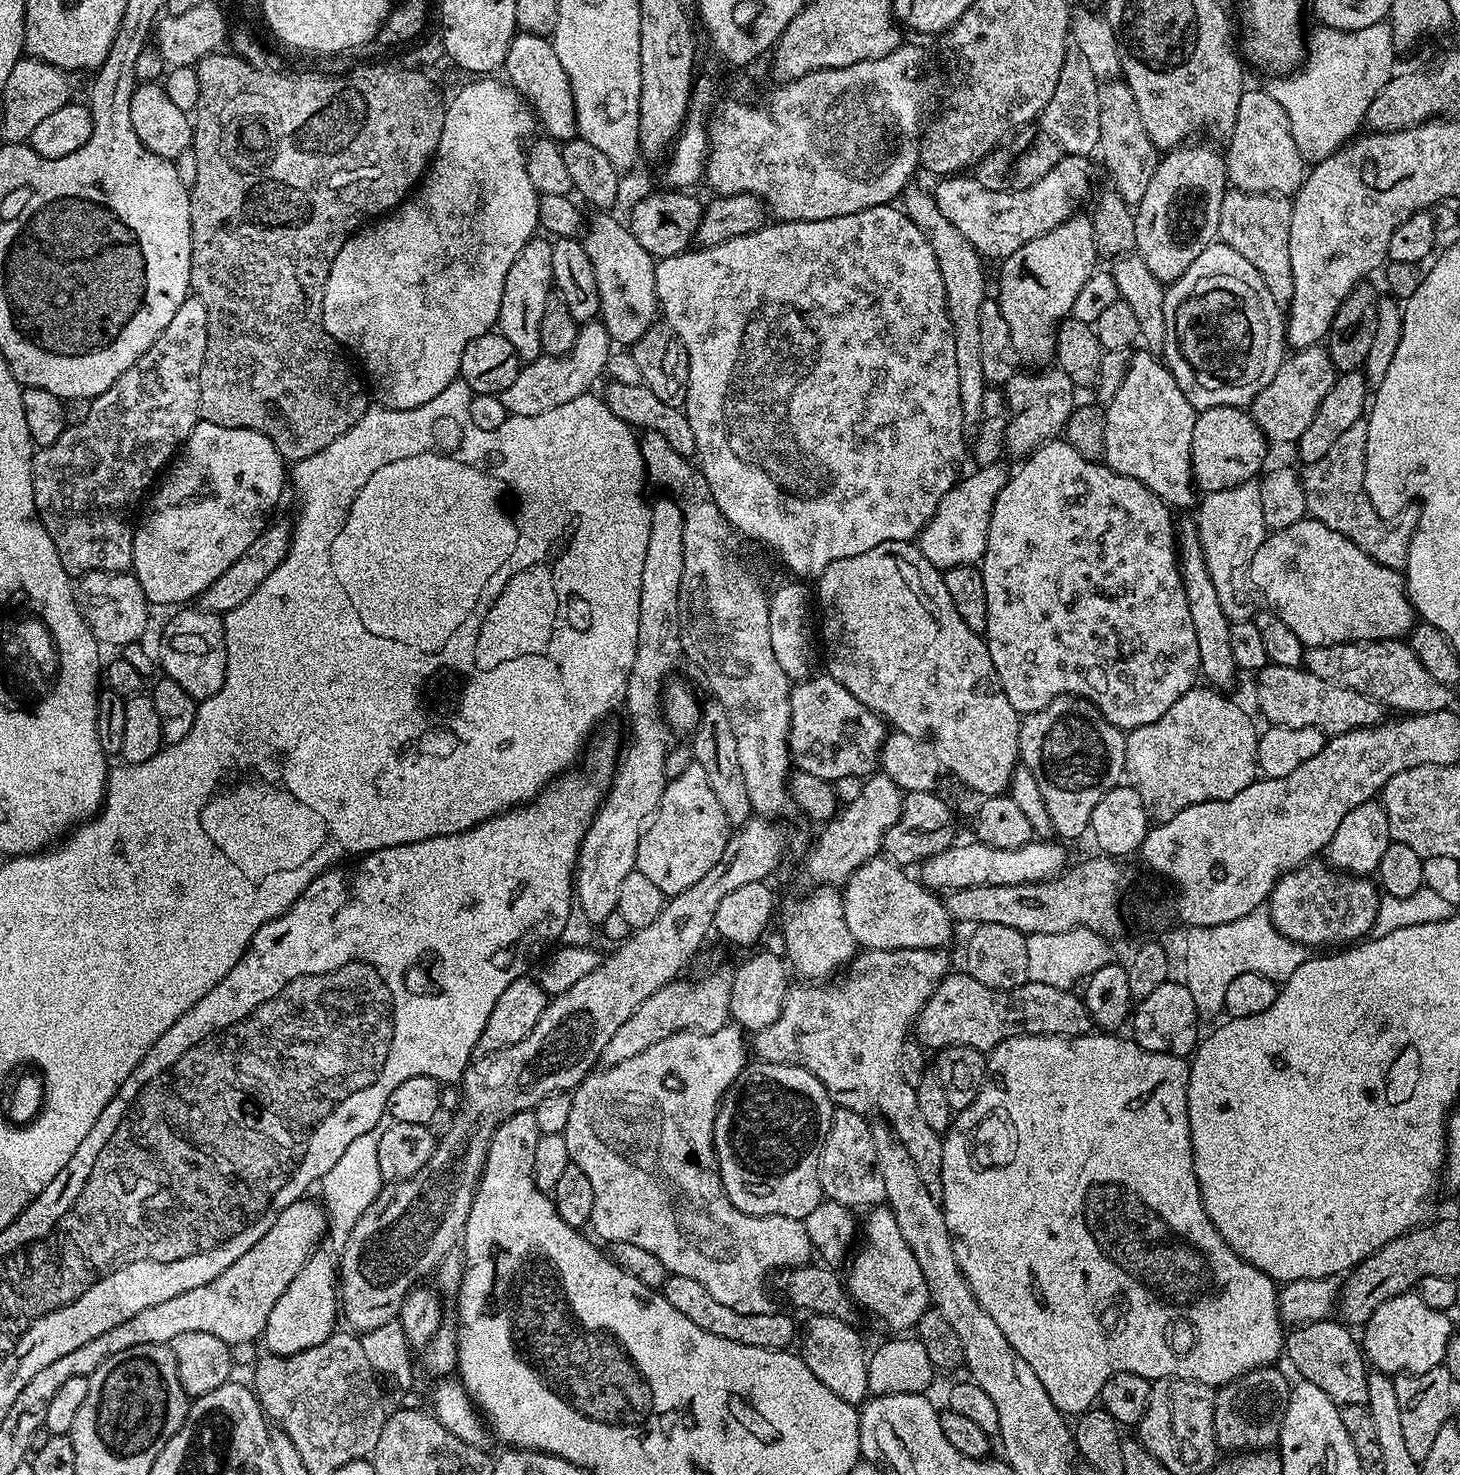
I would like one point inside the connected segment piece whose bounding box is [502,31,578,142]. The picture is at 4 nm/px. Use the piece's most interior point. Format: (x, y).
(531, 63)

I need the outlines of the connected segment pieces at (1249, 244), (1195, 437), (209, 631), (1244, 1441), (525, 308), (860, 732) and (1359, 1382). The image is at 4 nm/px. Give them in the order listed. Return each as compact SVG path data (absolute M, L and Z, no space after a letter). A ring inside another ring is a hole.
M1225 191L1222 198L1222 214L1218 222L1219 243L1230 246L1258 270L1270 298L1281 306L1287 306L1294 294L1294 274L1290 274L1290 214L1292 200L1287 196L1263 192Z
M1239 407L1206 408L1197 415L1192 435L1192 479L1201 493L1217 492L1247 484L1260 468L1269 441L1257 429L1251 415Z
M184 606L168 620L160 636L160 668L167 679L178 682L196 701L205 700L226 682L226 634L224 618L219 612L208 612L199 606Z
M1276 1366L1255 1368L1215 1389L1214 1434L1217 1449L1224 1451L1225 1448L1228 1454L1268 1450L1279 1441L1282 1418L1288 1405L1290 1380L1278 1369Z
M533 238L522 246L522 254L510 266L510 274L506 274L506 286L502 286L502 306L498 310L496 328L500 335L514 346L521 361L536 360L542 346L542 313L546 311L548 297L553 295L552 283L552 240Z
M813 674L793 687L790 698L788 755L797 769L831 782L847 776L867 778L877 771L886 724L846 686L827 674ZM885 728L885 730L884 730Z
M1329 1318L1313 1324L1293 1327L1286 1336L1286 1360L1300 1371L1300 1380L1308 1380L1324 1391L1337 1406L1368 1403L1366 1357L1361 1345L1352 1337L1353 1329Z

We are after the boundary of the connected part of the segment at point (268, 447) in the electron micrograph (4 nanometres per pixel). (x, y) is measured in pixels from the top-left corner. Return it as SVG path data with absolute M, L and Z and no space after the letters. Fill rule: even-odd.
M201 420L199 424L196 424L190 434L188 443L180 449L174 463L163 473L162 479L155 485L151 495L147 497L132 534L132 566L130 571L133 576L138 578L149 605L187 605L200 597L217 578L222 578L222 574L226 574L226 570L230 570L230 566L234 566L234 562L238 562L238 558L242 558L242 554L246 554L246 550L250 550L250 546L256 541L258 534L262 534L264 529L268 527L270 523L268 515L275 510L276 503L279 502L280 495L284 492L284 484L286 488L286 461L284 457L278 454L274 442L270 442L270 438L266 438L254 430L231 428L230 426L214 426L214 422L206 422L205 420Z

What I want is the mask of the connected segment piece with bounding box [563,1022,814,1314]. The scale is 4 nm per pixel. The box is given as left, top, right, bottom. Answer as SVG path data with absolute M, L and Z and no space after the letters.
M732 1022L723 1024L713 1032L699 1030L675 1032L654 1042L645 1052L640 1052L637 1056L589 1072L584 1077L584 1081L576 1085L572 1092L570 1122L566 1122L563 1135L571 1163L576 1164L578 1170L583 1170L586 1178L590 1178L590 1186L594 1190L594 1210L590 1228L593 1228L604 1242L630 1242L633 1246L642 1246L642 1250L650 1250L650 1254L654 1254L654 1258L658 1258L658 1262L666 1266L669 1274L694 1278L694 1282L702 1282L702 1286L706 1286L706 1290L710 1290L710 1294L714 1294L714 1298L722 1302L722 1306L730 1306L730 1310L738 1310L740 1314L762 1314L773 1311L774 1308L771 1298L764 1293L764 1279L768 1275L771 1277L777 1270L791 1270L799 1268L801 1264L809 1263L813 1259L814 1249L810 1242L810 1234L806 1234L803 1220L785 1216L742 1214L742 1210L732 1205L720 1181L720 1165L716 1162L714 1122L716 1112L720 1108L720 1101L728 1092L728 1087L738 1078L738 1074L742 1074L742 1070L749 1063L750 1048L747 1043L744 1045L744 1036L746 1037L745 1029Z

